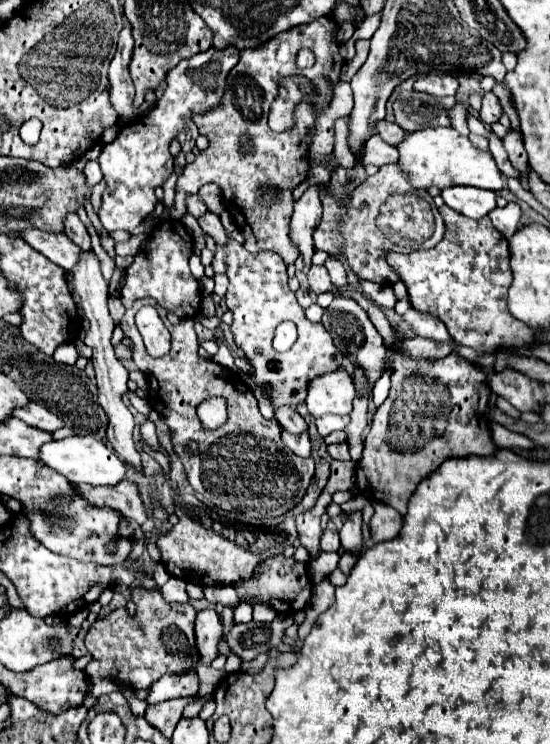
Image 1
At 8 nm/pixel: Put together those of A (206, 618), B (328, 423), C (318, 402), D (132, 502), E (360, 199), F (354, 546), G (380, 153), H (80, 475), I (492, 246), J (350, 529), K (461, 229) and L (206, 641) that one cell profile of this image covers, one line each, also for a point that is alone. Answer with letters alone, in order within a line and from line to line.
A L
B
C
D
E
F J
G
H
I K

